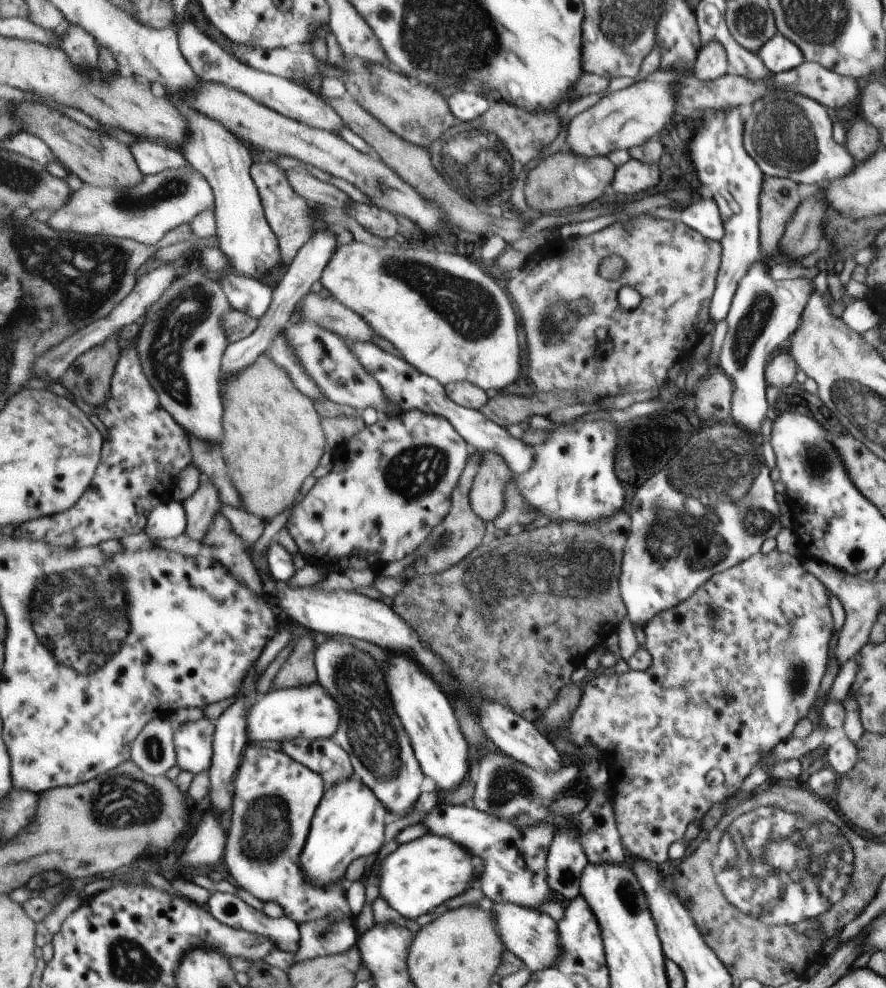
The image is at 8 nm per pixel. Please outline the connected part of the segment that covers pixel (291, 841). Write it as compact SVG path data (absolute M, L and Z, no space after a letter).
M249 744L242 756L234 783L231 826L227 830L228 839L223 860L237 886L263 902L276 902L289 918L299 923L321 919L343 921L351 916L355 921L357 915L353 915L351 904L347 900L349 883L343 878L343 881L335 881L330 885L316 885L302 865L302 855L305 845L308 844L312 820L327 790L324 776L297 762L281 749L272 750Z

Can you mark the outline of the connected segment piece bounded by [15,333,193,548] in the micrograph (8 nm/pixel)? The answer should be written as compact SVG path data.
M139 333L127 348L123 348L123 356L115 368L112 379L111 398L103 406L95 407L95 414L108 429L109 438L104 440L104 452L100 468L93 478L92 486L81 496L81 502L73 510L65 514L55 514L49 518L41 518L37 522L27 522L15 530L15 538L39 538L57 546L100 546L101 542L112 539L121 540L131 534L145 532L148 526L148 515L157 509L159 504L172 501L175 495L175 478L193 463L193 452L185 430L177 424L175 418L163 410L163 404L157 392L147 382L147 376L141 366L139 354Z

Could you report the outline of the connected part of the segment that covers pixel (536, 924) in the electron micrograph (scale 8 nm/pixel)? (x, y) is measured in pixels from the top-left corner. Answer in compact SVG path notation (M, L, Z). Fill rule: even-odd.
M513 903L492 904L489 910L494 914L496 929L505 949L518 956L529 972L549 969L562 956L558 945L558 924L547 914L537 908L525 908Z

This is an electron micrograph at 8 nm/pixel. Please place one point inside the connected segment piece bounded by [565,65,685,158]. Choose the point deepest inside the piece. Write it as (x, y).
(620, 120)

